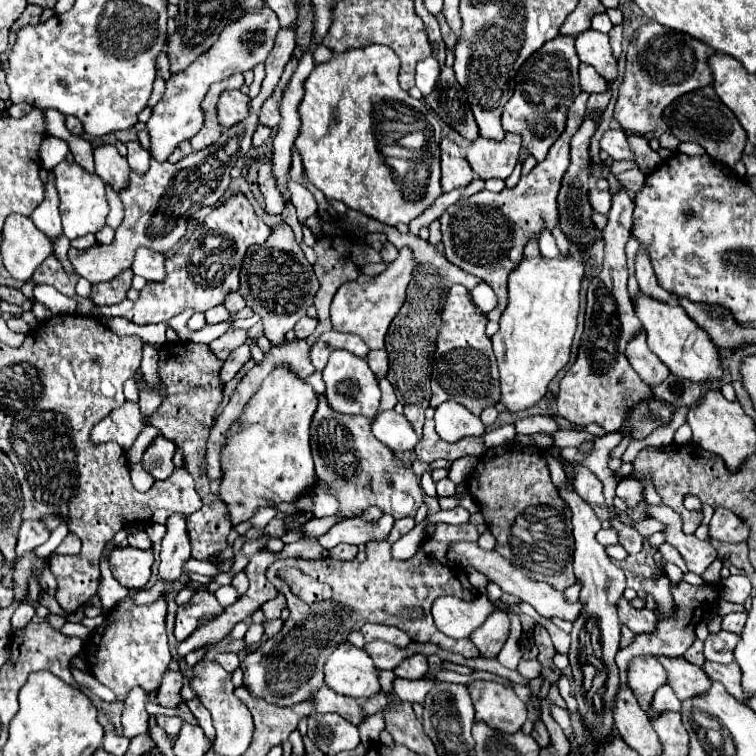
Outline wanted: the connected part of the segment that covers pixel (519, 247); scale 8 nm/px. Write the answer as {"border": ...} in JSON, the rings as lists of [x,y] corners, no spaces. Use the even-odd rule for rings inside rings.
{"border":[[[581,92],[575,102],[571,104],[569,108],[569,114],[567,114],[567,128],[565,132],[559,136],[559,140],[551,146],[547,158],[543,162],[537,162],[535,168],[527,174],[527,176],[521,176],[519,184],[515,188],[503,188],[501,192],[489,192],[489,190],[481,190],[473,196],[469,196],[467,200],[459,200],[457,204],[449,206],[441,216],[439,216],[439,222],[441,222],[441,232],[443,232],[443,250],[445,250],[445,256],[449,262],[453,262],[455,266],[459,266],[461,270],[481,278],[483,282],[487,282],[495,296],[497,296],[497,306],[487,312],[487,320],[489,322],[499,322],[501,318],[501,312],[505,310],[505,304],[507,304],[507,276],[509,272],[517,266],[517,262],[523,258],[523,246],[529,238],[537,238],[539,232],[543,228],[549,228],[553,230],[553,226],[559,222],[559,210],[557,210],[557,194],[559,194],[559,188],[561,188],[561,180],[569,168],[569,144],[571,144],[571,138],[573,134],[577,132],[577,128],[581,126],[583,118],[585,118],[585,108],[587,108],[587,98],[589,94],[587,92]]]}

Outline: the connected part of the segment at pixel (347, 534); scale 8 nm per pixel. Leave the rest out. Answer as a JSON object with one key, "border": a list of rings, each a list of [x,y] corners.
{"border":[[[385,514],[377,524],[369,524],[357,516],[347,518],[343,522],[337,522],[333,528],[329,528],[323,536],[319,536],[319,544],[325,550],[331,550],[341,542],[359,546],[359,544],[365,544],[373,538],[385,538],[391,532],[393,522],[395,522],[393,516],[389,516],[389,514]]]}

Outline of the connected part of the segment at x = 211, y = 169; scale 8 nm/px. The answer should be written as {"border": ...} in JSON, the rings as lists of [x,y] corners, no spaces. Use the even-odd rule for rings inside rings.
{"border":[[[279,30],[273,50],[269,52],[269,58],[265,62],[265,80],[261,86],[261,92],[251,100],[249,104],[249,116],[241,122],[237,122],[231,128],[225,128],[221,138],[199,152],[191,152],[183,160],[171,164],[171,162],[159,162],[151,158],[151,166],[145,174],[139,174],[131,170],[129,174],[129,186],[119,192],[119,198],[125,208],[125,218],[115,230],[113,242],[107,244],[95,244],[87,250],[69,250],[69,260],[75,268],[75,272],[89,282],[105,282],[117,276],[121,270],[129,268],[135,258],[135,250],[145,246],[155,252],[169,252],[185,234],[185,226],[189,216],[193,216],[201,206],[215,204],[229,186],[229,172],[233,164],[243,156],[245,148],[251,148],[251,136],[259,124],[259,110],[267,102],[269,96],[273,96],[277,82],[281,80],[283,68],[289,62],[291,54],[295,50],[295,30]]]}

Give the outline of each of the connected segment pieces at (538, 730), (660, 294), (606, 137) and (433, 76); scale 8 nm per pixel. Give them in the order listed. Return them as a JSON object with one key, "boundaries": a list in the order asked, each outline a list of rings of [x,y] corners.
{"boundaries":[[[[537,718],[537,720],[535,720],[535,726],[533,726],[531,736],[535,738],[535,742],[537,742],[539,746],[549,744],[549,734],[547,734],[547,728],[545,728],[545,724],[543,724],[543,720],[541,720],[541,718]]],[[[641,244],[639,250],[637,250],[635,276],[637,276],[637,282],[639,282],[639,290],[641,292],[645,292],[647,296],[651,296],[655,300],[661,300],[661,302],[667,302],[667,304],[677,304],[677,298],[673,294],[669,294],[667,290],[663,290],[657,284],[655,270],[653,270],[651,256],[649,256],[649,246],[645,246],[645,244]]],[[[607,130],[601,136],[601,150],[605,150],[613,160],[633,160],[633,154],[627,146],[625,132],[621,130]]],[[[431,56],[429,60],[423,60],[421,64],[417,64],[415,80],[417,80],[417,88],[421,90],[423,98],[427,98],[433,92],[437,80],[439,80],[439,74],[441,74],[441,64],[435,56]]]]}

